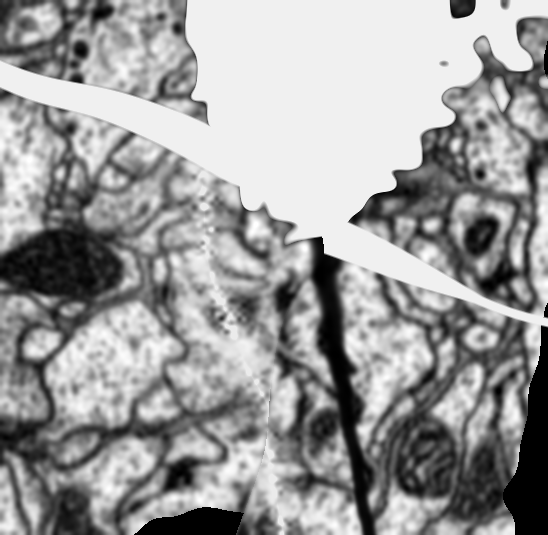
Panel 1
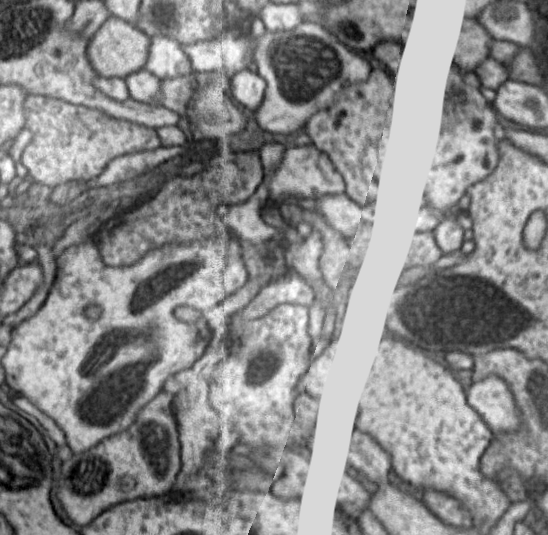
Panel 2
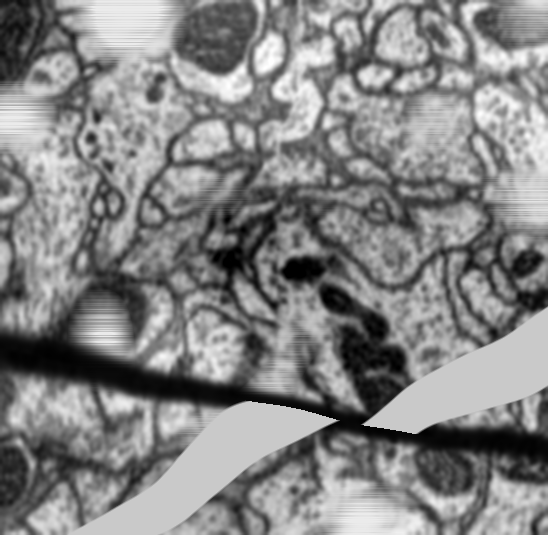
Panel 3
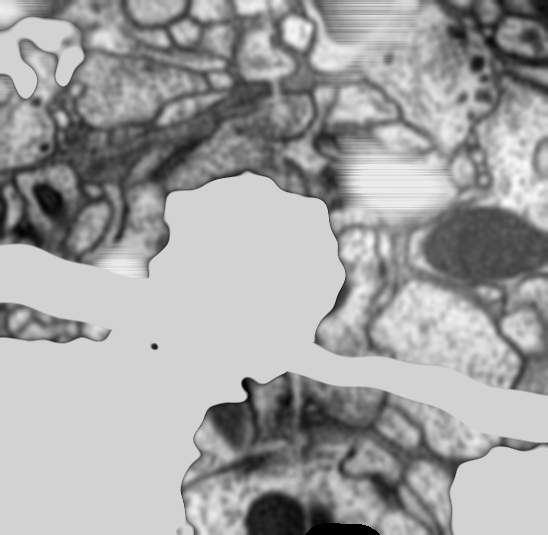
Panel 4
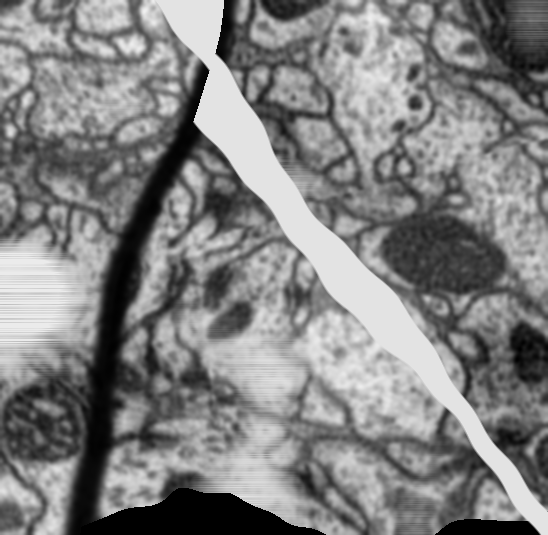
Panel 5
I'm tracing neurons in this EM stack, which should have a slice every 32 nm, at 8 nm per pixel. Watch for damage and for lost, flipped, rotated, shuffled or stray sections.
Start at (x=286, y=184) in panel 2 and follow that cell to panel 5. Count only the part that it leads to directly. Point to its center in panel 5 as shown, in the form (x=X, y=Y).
(x=294, y=88)

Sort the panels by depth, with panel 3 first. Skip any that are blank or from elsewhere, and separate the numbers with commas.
3, 5, 1, 4, 2

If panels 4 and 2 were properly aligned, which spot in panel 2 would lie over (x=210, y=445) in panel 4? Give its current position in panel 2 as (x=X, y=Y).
(x=134, y=469)

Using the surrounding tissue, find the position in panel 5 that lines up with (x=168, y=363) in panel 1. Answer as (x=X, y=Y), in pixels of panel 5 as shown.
(x=301, y=368)

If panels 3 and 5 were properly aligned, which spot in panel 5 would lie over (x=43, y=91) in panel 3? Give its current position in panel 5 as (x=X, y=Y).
(x=464, y=61)

